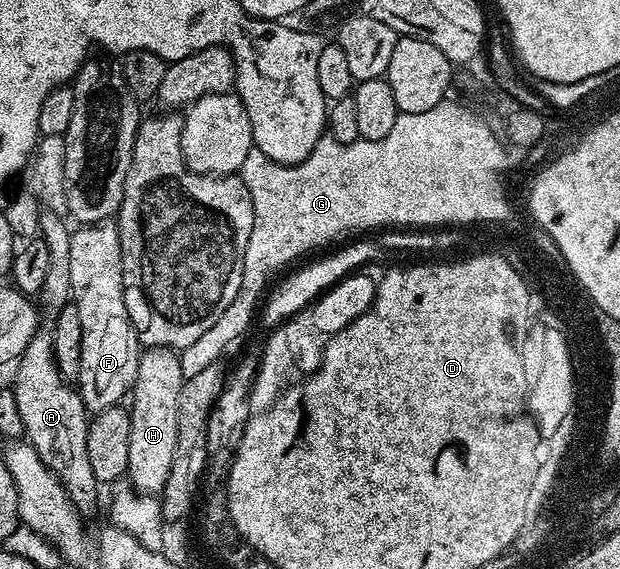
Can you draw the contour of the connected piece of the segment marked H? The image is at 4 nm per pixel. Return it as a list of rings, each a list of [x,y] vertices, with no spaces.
[[[147,348],[140,355],[137,378],[129,393],[129,466],[126,479],[137,492],[162,493],[173,450],[177,450],[177,397],[185,377],[174,348]]]

